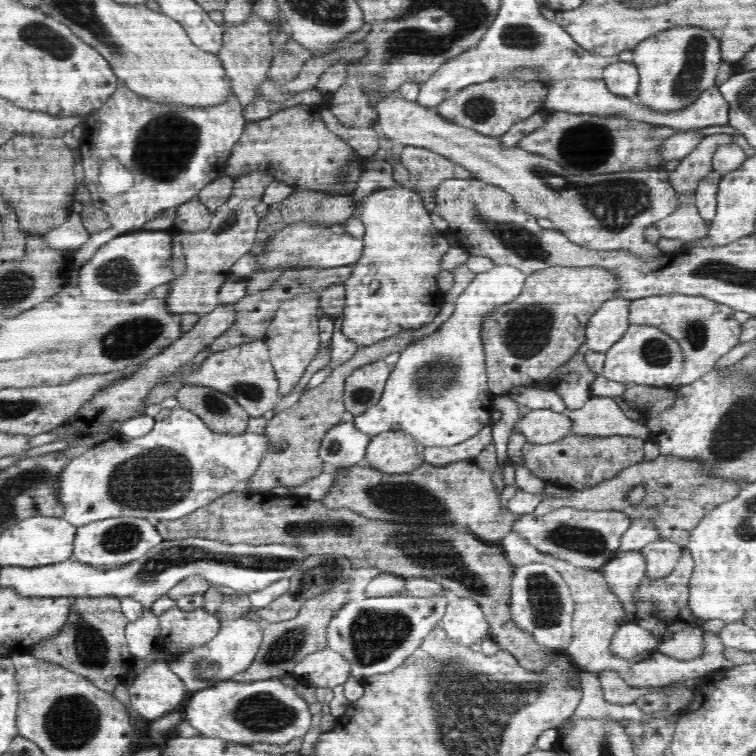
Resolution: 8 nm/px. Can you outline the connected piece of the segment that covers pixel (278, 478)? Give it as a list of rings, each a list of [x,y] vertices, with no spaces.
[[[411,329],[397,336],[386,338],[382,342],[378,342],[372,346],[361,347],[350,360],[335,368],[320,386],[304,392],[296,404],[268,419],[265,433],[267,434],[267,438],[271,438],[269,440],[269,447],[267,448],[269,451],[263,454],[256,472],[239,489],[244,493],[268,495],[268,492],[272,488],[278,486],[297,487],[307,479],[323,473],[327,467],[319,457],[319,448],[321,447],[322,439],[332,426],[342,422],[347,416],[347,409],[342,400],[346,378],[356,368],[362,368],[366,364],[370,364],[370,362],[383,360],[387,354],[392,352],[400,353],[402,349],[410,344],[412,334],[416,330],[420,329]]]

